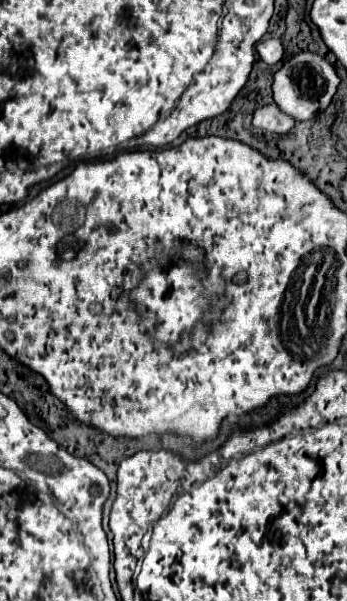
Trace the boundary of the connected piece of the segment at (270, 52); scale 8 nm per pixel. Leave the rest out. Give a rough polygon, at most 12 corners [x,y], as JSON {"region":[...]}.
{"region":[[279,40],[259,44],[259,56],[265,64],[277,64],[283,58]]}

